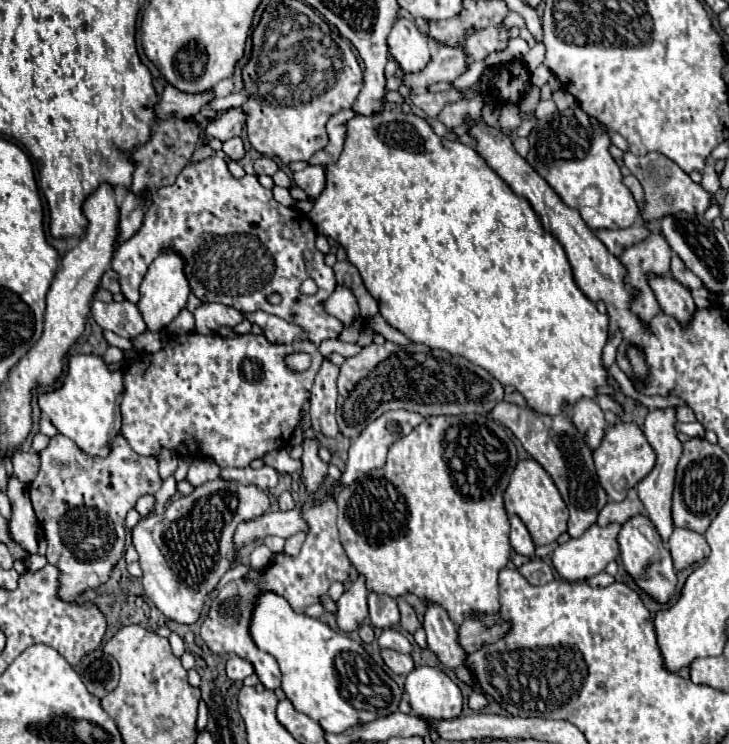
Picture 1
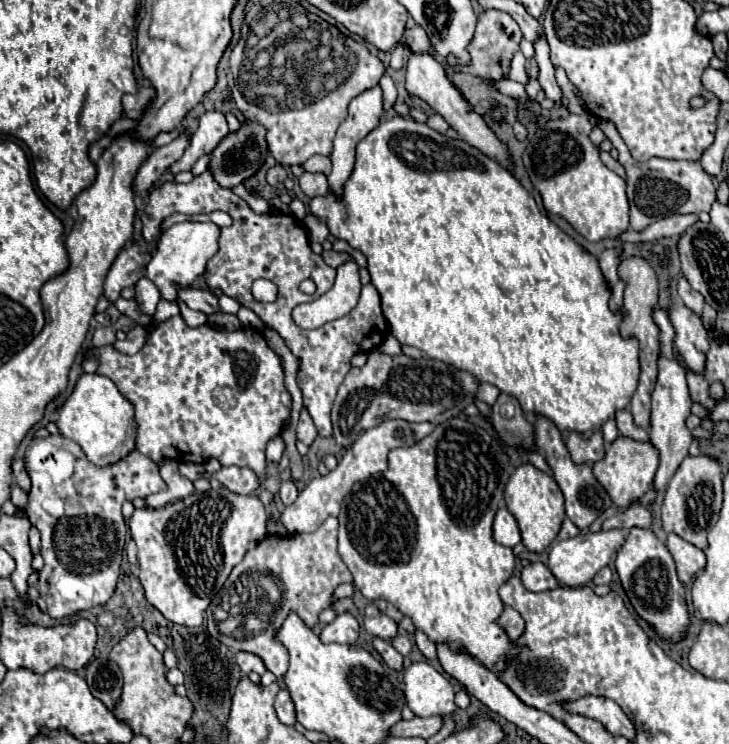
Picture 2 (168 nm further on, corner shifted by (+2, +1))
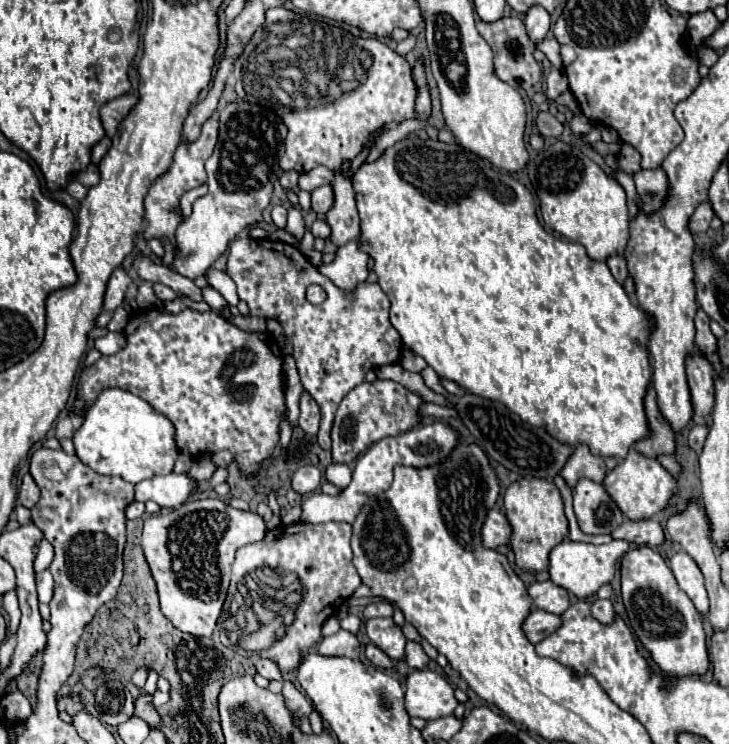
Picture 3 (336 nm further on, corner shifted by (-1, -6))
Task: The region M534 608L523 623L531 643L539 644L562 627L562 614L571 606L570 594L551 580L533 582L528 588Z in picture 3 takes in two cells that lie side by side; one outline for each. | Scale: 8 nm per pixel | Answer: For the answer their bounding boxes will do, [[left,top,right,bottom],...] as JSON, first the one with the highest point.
[[527,580,572,615],[523,608,562,644]]

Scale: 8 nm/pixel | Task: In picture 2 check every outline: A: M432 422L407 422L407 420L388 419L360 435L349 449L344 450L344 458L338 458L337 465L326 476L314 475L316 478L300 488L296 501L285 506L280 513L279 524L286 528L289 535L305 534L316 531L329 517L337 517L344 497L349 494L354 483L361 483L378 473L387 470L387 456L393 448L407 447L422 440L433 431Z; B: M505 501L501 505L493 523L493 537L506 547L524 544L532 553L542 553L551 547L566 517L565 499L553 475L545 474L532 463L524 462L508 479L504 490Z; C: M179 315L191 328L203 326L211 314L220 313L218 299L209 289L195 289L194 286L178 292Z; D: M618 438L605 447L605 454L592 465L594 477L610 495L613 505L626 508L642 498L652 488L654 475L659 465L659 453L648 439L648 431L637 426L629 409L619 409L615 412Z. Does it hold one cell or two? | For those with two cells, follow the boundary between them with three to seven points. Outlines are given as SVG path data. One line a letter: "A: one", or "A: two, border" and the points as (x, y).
A: one
B: two, border (504, 503), (517, 522), (521, 542)
C: two, border (178, 301), (183, 301), (192, 309), (206, 313), (209, 316)
D: two, border (619, 435), (625, 435), (640, 441), (648, 441)

